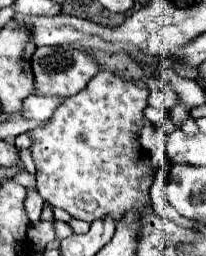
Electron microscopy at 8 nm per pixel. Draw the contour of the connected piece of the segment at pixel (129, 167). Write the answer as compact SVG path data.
M99 72L79 94L67 98L43 128L31 132L31 150L37 166L37 190L45 202L67 210L79 220L93 222L103 216L113 216L119 220L125 208L133 208L133 204L145 204L145 200L151 200L149 188L153 184L153 164L147 156L147 150L141 146L141 130L151 126L143 118L147 96L147 90L123 82L111 72Z

